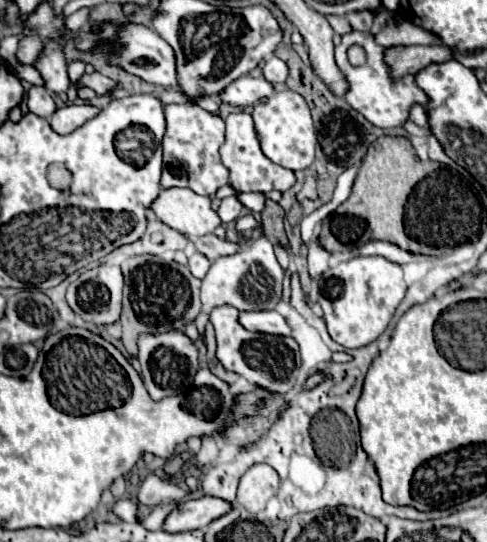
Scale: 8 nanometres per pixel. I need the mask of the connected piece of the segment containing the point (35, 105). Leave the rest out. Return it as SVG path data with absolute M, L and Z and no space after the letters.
M31 87L27 105L29 105L31 113L35 113L35 115L39 115L43 119L49 119L57 111L55 101L51 99L51 95L49 95L49 91L45 87Z

